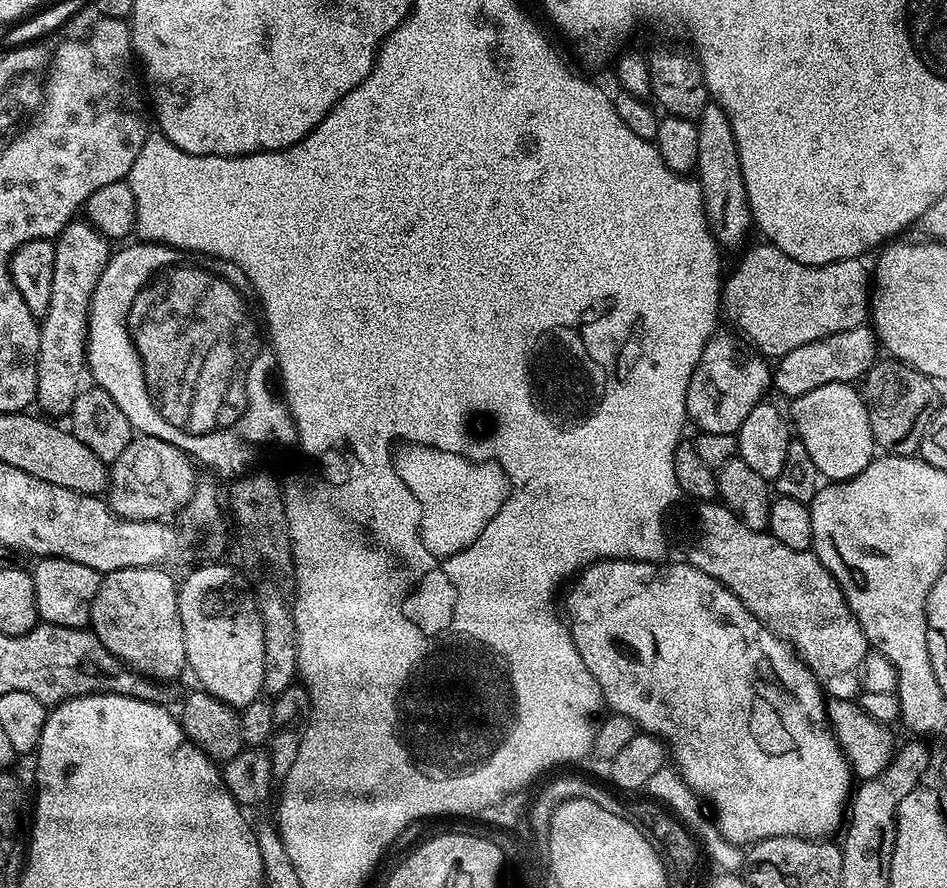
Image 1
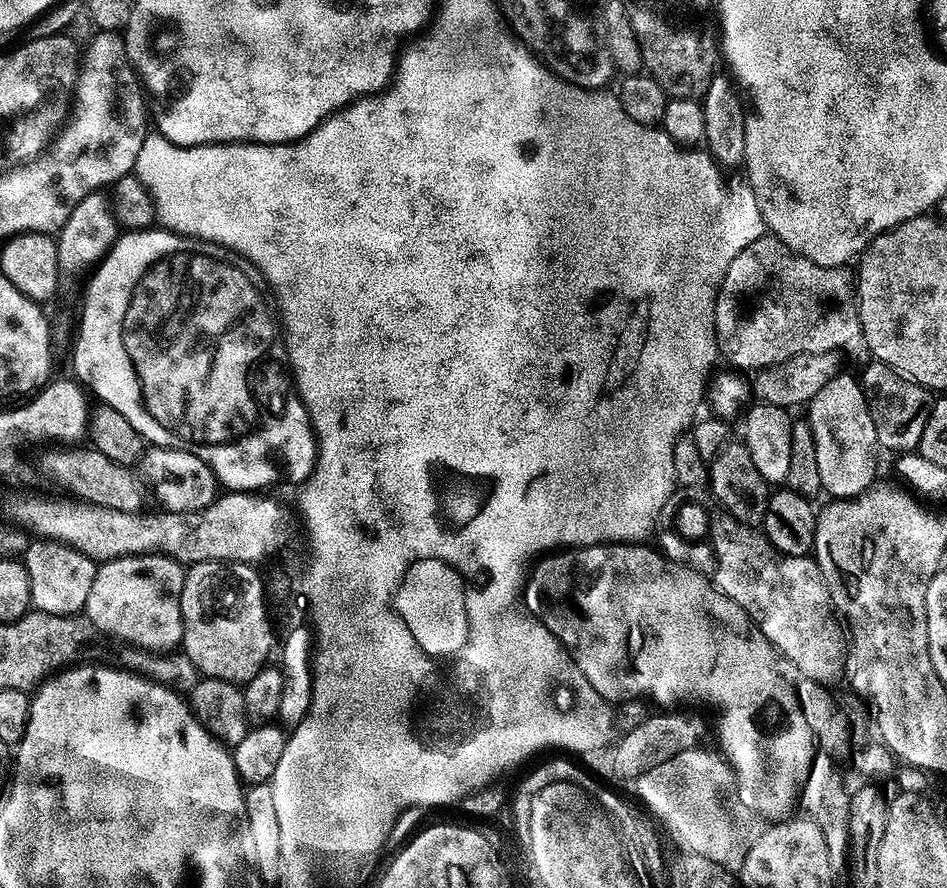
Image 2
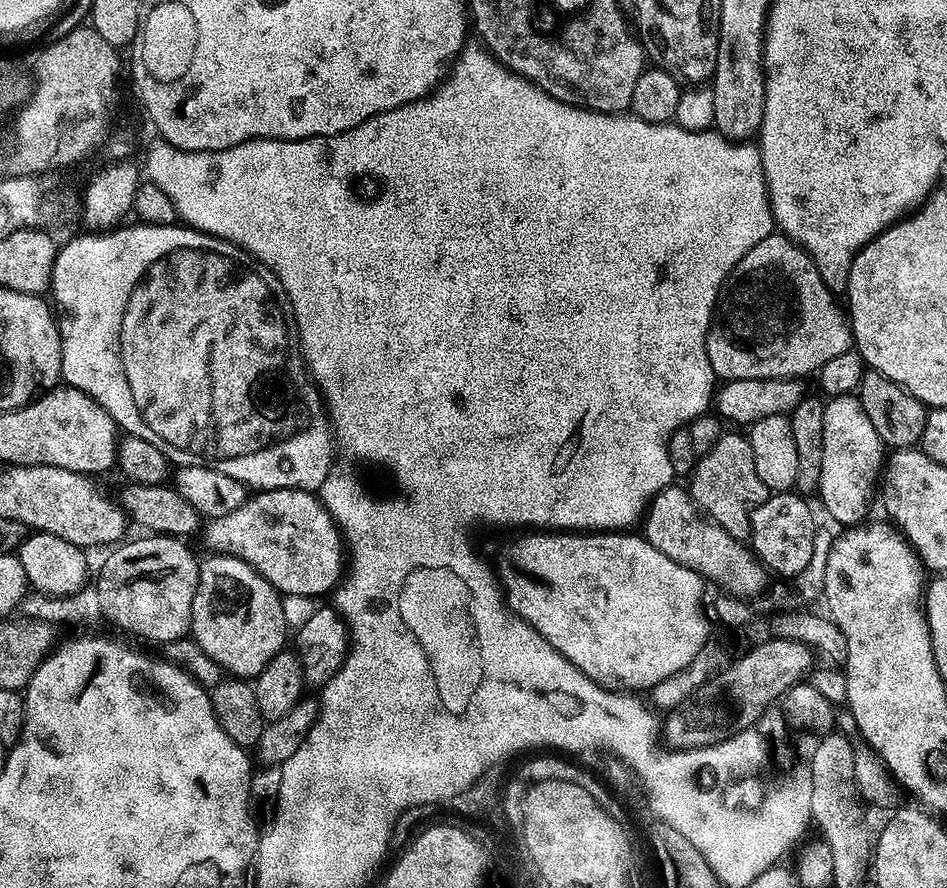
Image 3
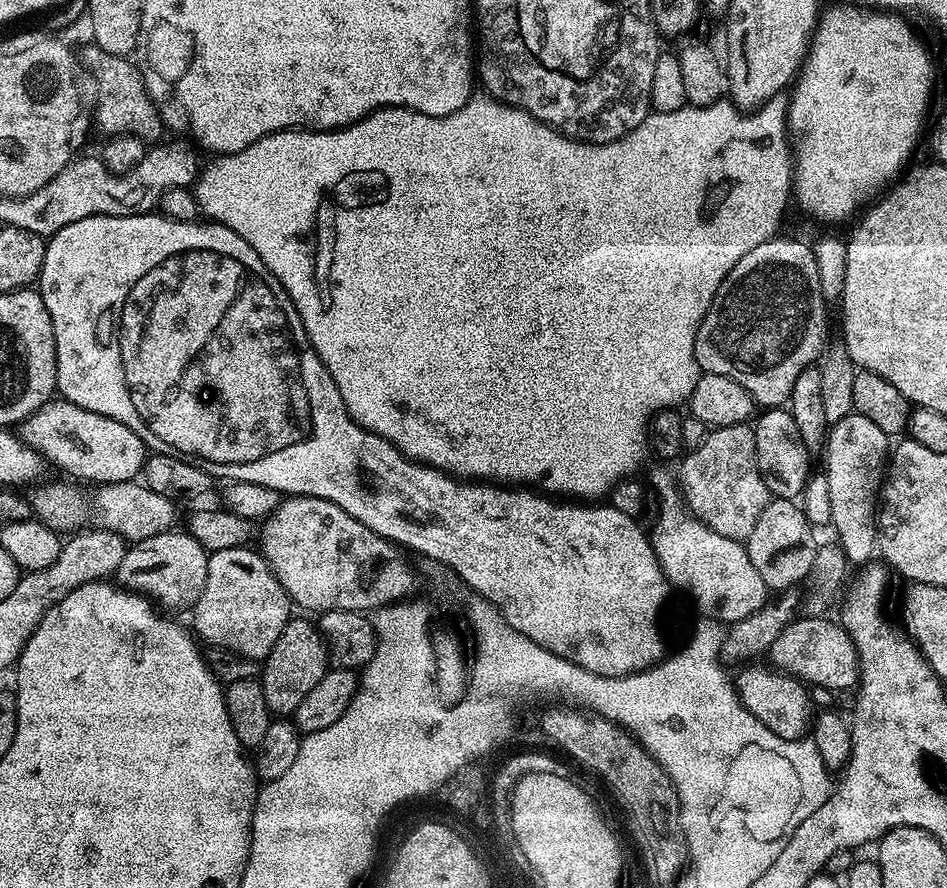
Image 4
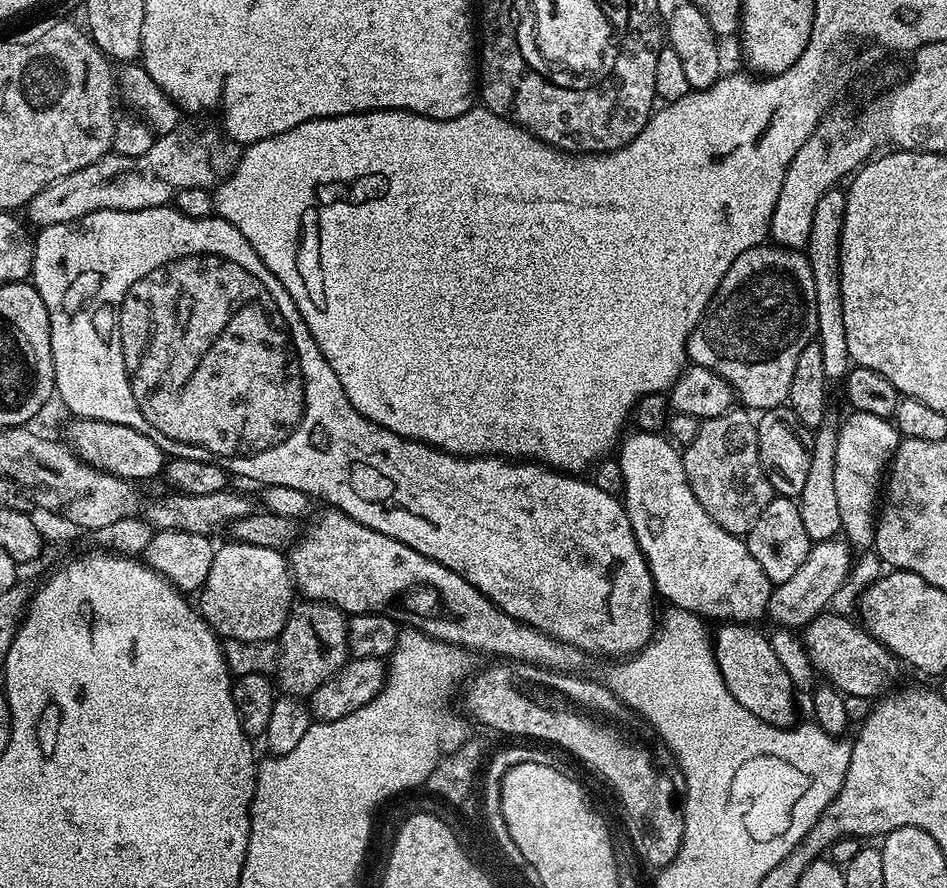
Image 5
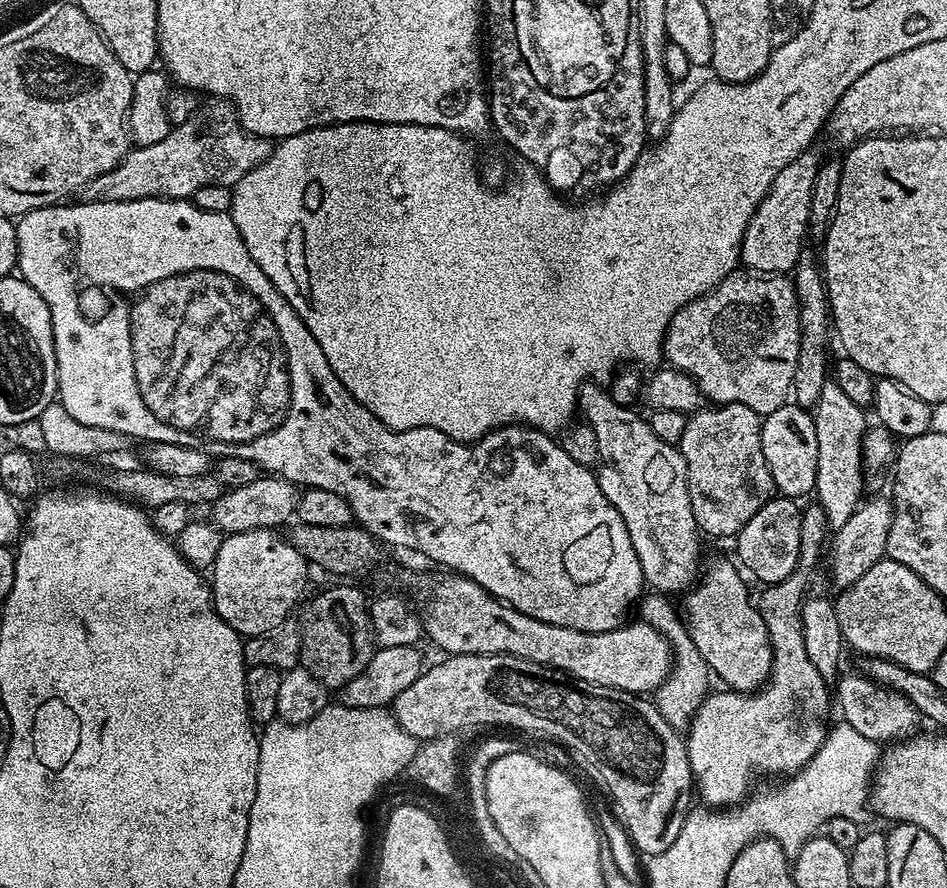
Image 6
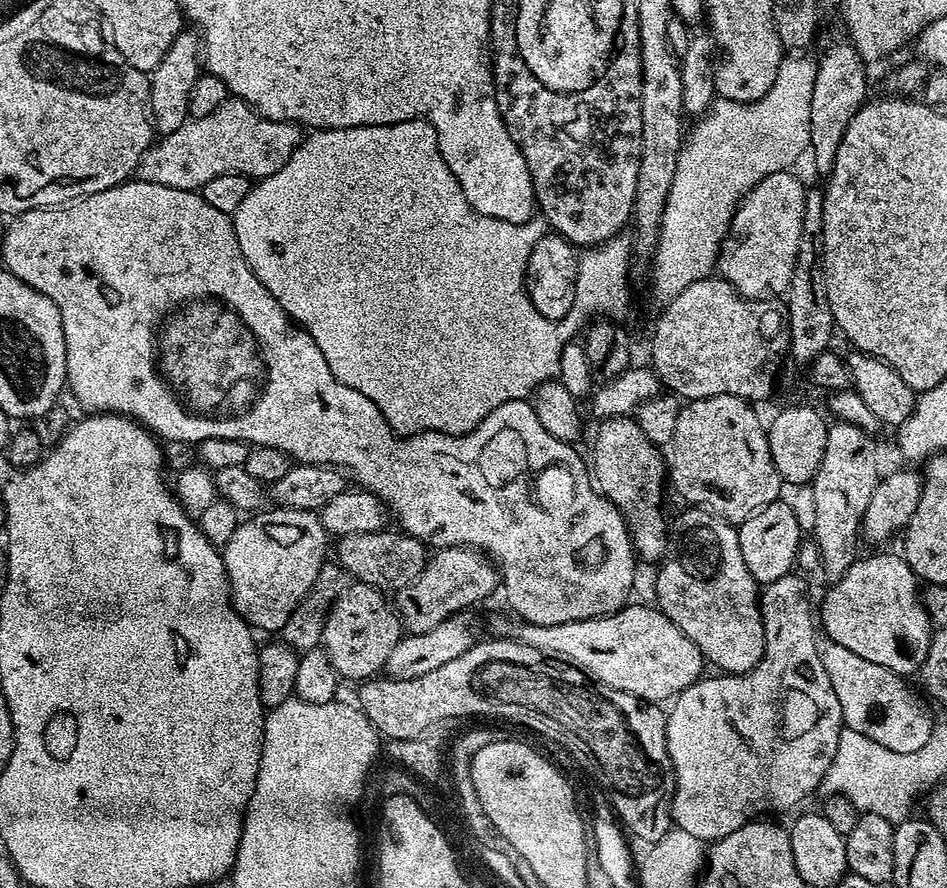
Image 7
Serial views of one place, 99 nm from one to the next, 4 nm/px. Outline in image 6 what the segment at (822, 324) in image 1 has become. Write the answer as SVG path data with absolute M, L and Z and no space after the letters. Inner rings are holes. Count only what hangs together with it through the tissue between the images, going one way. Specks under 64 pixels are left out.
M737 270L697 300L692 300L668 323L663 359L673 368L690 374L713 405L750 406L761 418L789 403L794 366L800 341L800 307L796 288L784 274L749 274Z

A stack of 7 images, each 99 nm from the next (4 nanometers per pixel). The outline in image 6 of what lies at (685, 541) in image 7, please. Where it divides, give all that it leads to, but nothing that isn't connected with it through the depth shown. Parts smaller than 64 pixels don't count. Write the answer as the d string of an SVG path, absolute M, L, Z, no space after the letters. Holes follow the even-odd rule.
M712 560L708 569L706 564L694 587L687 593L688 601L685 602L684 608L682 604L682 615L687 623L690 638L694 646L698 646L698 654L702 654L711 675L715 679L717 676L724 683L721 685L727 686L731 691L755 692L757 688L763 688L772 672L772 643L759 607L754 603L753 597L752 600L748 597L748 588L744 585L745 577L741 569L729 560Z

